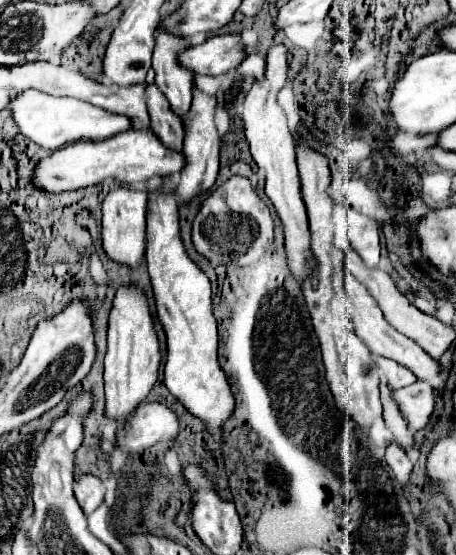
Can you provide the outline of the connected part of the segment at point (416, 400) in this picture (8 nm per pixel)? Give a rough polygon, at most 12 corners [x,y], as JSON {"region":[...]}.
{"region":[[418,383],[394,391],[408,427],[426,427],[434,409],[432,389]]}

